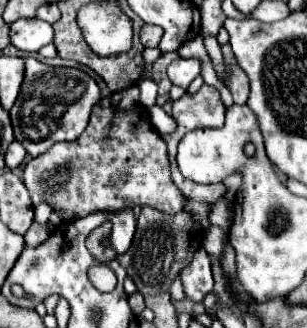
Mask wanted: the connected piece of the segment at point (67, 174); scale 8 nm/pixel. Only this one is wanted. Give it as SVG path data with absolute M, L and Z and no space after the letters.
M95 105L89 125L79 139L55 143L47 153L33 157L23 167L23 183L35 207L49 203L53 209L65 213L65 221L87 217L93 211L133 209L135 205L147 205L175 215L185 203L171 181L165 141L147 121L147 113L141 105L127 113Z

